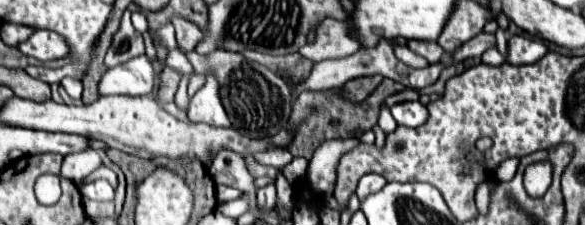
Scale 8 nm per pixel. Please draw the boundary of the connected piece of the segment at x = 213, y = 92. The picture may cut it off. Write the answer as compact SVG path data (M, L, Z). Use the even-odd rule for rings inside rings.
M205 71L205 85L193 95L187 107L191 123L207 123L215 127L229 127L229 117L221 105L219 81L213 71Z

